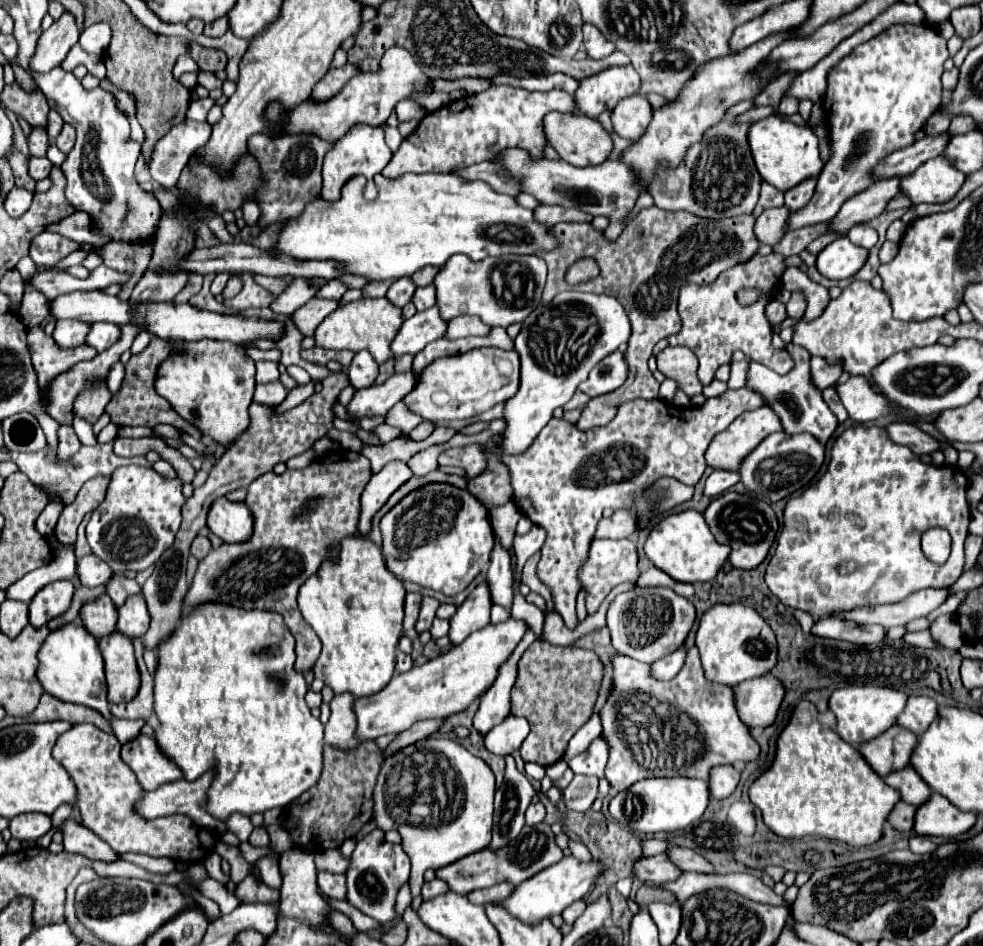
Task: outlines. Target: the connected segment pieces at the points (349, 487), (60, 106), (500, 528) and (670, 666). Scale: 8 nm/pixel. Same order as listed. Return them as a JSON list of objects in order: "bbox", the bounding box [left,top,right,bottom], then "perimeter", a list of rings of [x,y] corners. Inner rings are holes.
[{"bbox":[183,448,371,672],"perimeter":[[[333,448],[325,452],[323,456],[315,458],[307,468],[301,468],[301,470],[287,468],[283,474],[275,474],[271,470],[269,474],[263,474],[261,478],[257,478],[257,482],[249,486],[247,498],[245,498],[245,504],[251,508],[255,518],[251,540],[243,544],[223,544],[221,548],[209,552],[207,558],[199,562],[193,584],[185,596],[185,606],[183,606],[185,612],[193,610],[193,606],[203,602],[225,602],[225,604],[233,604],[241,608],[261,608],[261,610],[279,612],[297,640],[295,668],[301,672],[307,668],[313,668],[321,652],[321,640],[317,638],[315,630],[303,620],[297,608],[297,600],[295,600],[297,590],[311,574],[319,570],[325,558],[327,546],[337,546],[337,542],[343,536],[355,534],[359,514],[361,514],[359,498],[369,478],[371,478],[371,462],[365,456],[345,448]]]},{"bbox":[29,66,163,244],"perimeter":[[[61,66],[49,70],[49,74],[29,76],[43,90],[49,106],[77,130],[77,142],[61,166],[67,178],[65,196],[69,204],[91,216],[91,232],[97,236],[111,236],[111,240],[137,244],[151,242],[163,208],[135,178],[135,162],[141,154],[141,146],[129,138],[129,116],[117,108],[115,96],[103,88],[85,90],[81,82]]]},{"bbox":[489,502,521,550],"perimeter":[[[513,502],[505,504],[505,506],[497,506],[497,510],[489,510],[489,518],[491,518],[491,526],[495,530],[495,534],[499,536],[501,544],[511,550],[511,540],[515,534],[515,524],[521,518],[521,512],[517,506],[513,506]]]},{"bbox":[651,648,685,682],"perimeter":[[[679,648],[679,650],[675,650],[673,654],[665,656],[663,660],[653,662],[653,664],[651,664],[651,674],[653,674],[653,678],[663,680],[663,682],[673,680],[673,678],[677,676],[677,672],[681,670],[683,662],[685,662],[685,648]]]}]

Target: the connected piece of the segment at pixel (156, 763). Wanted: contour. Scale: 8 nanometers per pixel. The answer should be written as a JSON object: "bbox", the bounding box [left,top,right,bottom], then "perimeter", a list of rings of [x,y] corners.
{"bbox":[121,734,183,792],"perimeter":[[[139,734],[131,740],[131,744],[127,742],[121,750],[121,758],[131,766],[139,784],[147,792],[157,790],[157,786],[165,782],[175,782],[183,778],[183,770],[173,760],[169,760],[161,752],[155,738],[147,734]]]}

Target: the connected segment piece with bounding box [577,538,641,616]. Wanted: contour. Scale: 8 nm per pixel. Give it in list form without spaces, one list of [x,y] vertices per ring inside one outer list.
[[[595,538],[589,546],[589,556],[583,562],[581,570],[577,572],[581,590],[587,592],[585,606],[587,614],[595,614],[607,594],[621,582],[637,582],[639,578],[639,566],[637,566],[637,548],[631,540],[609,540],[609,538]]]

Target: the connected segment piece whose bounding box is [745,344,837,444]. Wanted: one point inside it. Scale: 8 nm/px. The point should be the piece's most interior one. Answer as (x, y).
(799, 406)

